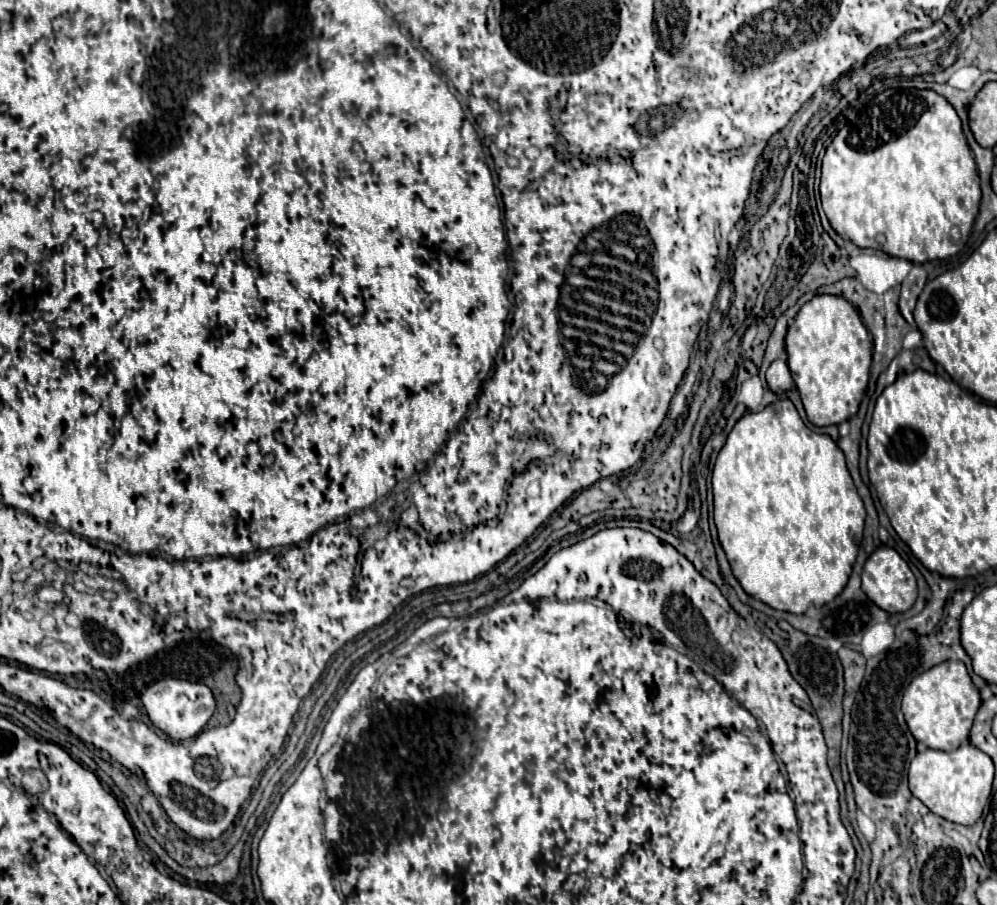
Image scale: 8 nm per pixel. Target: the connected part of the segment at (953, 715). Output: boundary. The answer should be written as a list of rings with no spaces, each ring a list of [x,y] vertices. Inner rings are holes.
[[[958,660],[942,662],[932,670],[916,676],[902,698],[902,714],[910,734],[932,750],[952,752],[968,740],[974,716],[980,708],[980,694],[974,688],[968,670]]]

